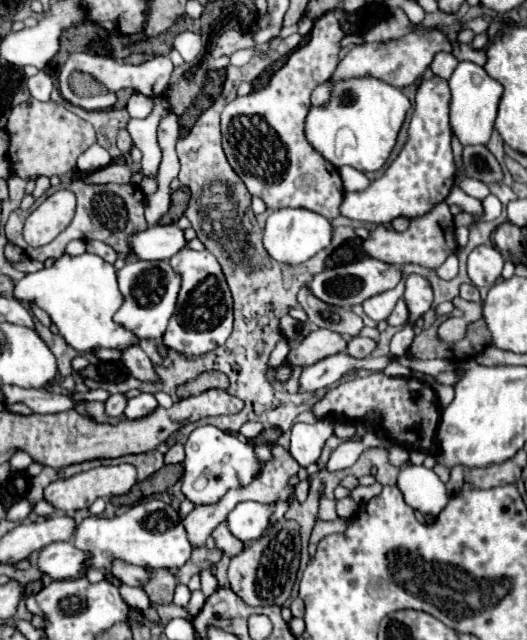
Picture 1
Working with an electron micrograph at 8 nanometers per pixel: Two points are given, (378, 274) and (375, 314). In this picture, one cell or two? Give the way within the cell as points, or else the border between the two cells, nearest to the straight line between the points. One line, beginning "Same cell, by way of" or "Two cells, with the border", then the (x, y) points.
Two cells, with the border (362, 305), (364, 300), (395, 288), (403, 276)

